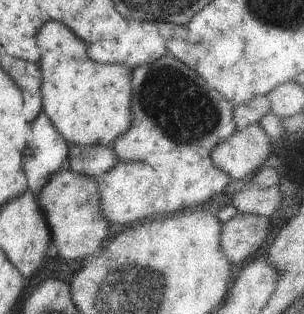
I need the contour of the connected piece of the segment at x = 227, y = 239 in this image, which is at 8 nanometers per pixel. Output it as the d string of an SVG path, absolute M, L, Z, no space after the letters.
M236 213L222 224L220 245L233 270L251 258L269 234L269 218Z

